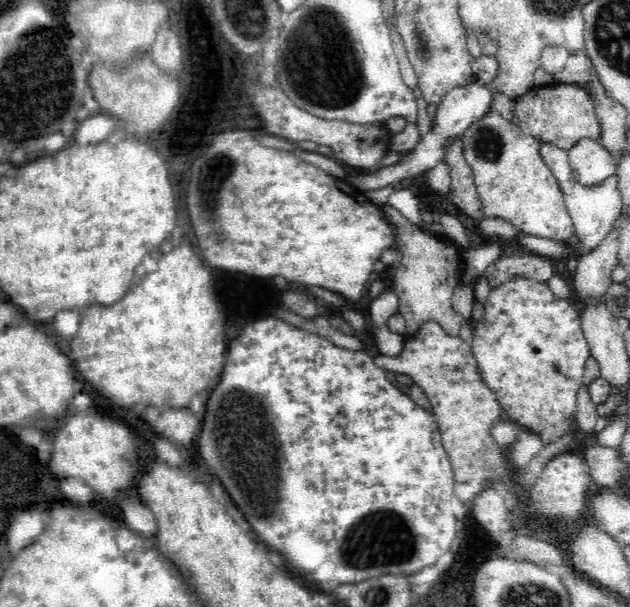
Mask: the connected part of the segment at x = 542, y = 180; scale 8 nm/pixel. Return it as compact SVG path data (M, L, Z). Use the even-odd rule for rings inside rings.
M491 110L463 134L465 160L475 176L475 192L481 202L483 218L503 218L511 222L519 234L569 242L575 236L573 222L565 206L565 192L557 174L543 160L541 142L523 134L523 130Z

